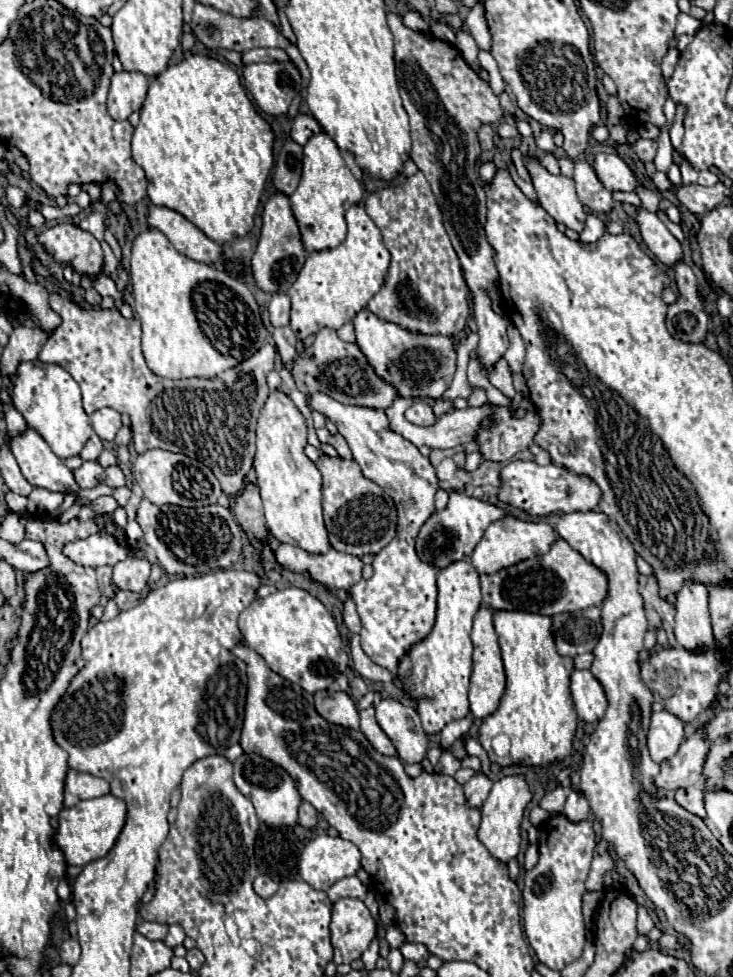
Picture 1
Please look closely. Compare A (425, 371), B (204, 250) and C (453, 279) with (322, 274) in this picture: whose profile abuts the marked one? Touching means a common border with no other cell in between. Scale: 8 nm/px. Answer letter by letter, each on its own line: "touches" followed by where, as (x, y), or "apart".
A: touches (357, 312)
B: apart
C: touches (385, 245)

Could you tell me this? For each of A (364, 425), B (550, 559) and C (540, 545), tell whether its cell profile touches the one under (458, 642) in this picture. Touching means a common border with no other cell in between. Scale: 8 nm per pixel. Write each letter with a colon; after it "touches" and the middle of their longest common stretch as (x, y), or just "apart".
A: touches (424, 637)
B: touches (480, 590)
C: touches (474, 567)

